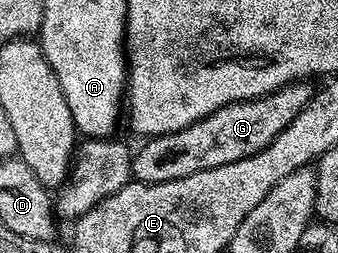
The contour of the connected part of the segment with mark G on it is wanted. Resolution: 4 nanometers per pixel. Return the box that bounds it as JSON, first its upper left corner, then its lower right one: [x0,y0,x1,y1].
[133,80,315,184]

